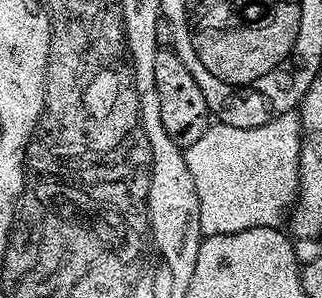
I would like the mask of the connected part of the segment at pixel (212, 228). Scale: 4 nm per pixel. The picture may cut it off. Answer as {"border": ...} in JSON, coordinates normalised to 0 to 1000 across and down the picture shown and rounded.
{"border":[[[916,369],[873,383],[826,419],[655,416],[634,453],[571,507],[575,547],[621,678],[630,792],[863,762],[922,668],[935,510],[938,409]]]}

